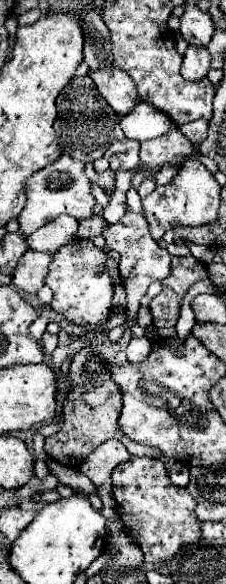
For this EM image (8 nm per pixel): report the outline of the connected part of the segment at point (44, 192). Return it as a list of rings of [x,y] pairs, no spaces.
[[[62,155],[54,163],[46,165],[44,169],[36,171],[30,179],[26,179],[26,207],[20,213],[20,231],[28,237],[34,231],[38,231],[44,223],[50,219],[56,219],[58,215],[72,215],[78,221],[90,219],[94,215],[96,199],[92,195],[92,183],[84,173],[84,163],[70,159],[68,155]]]

